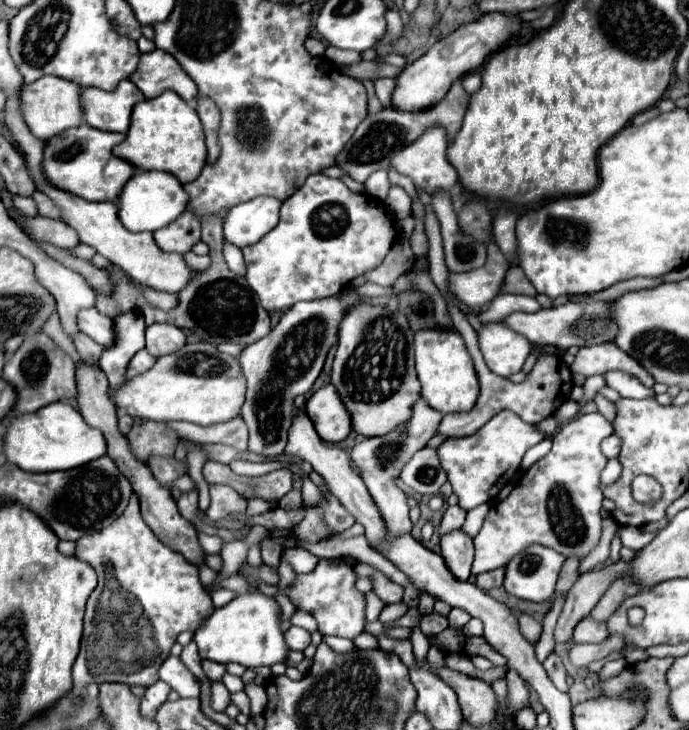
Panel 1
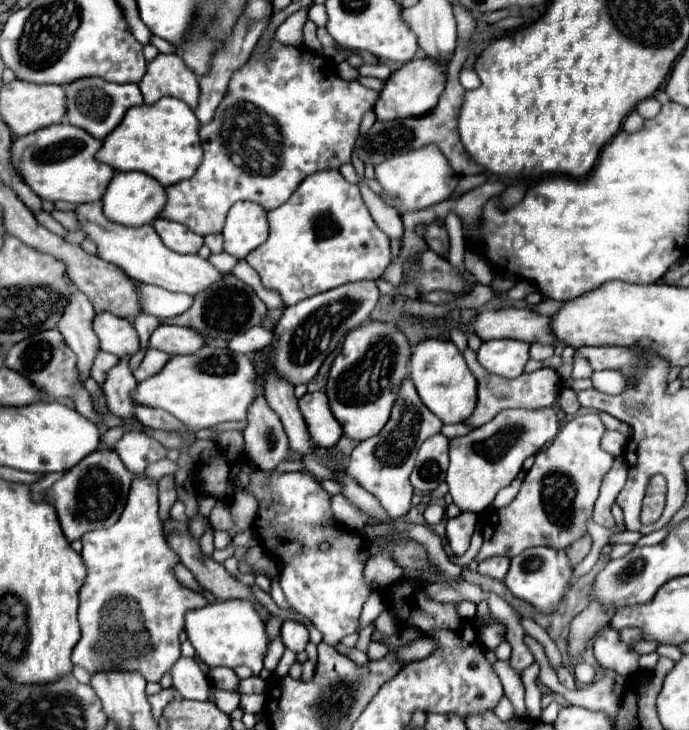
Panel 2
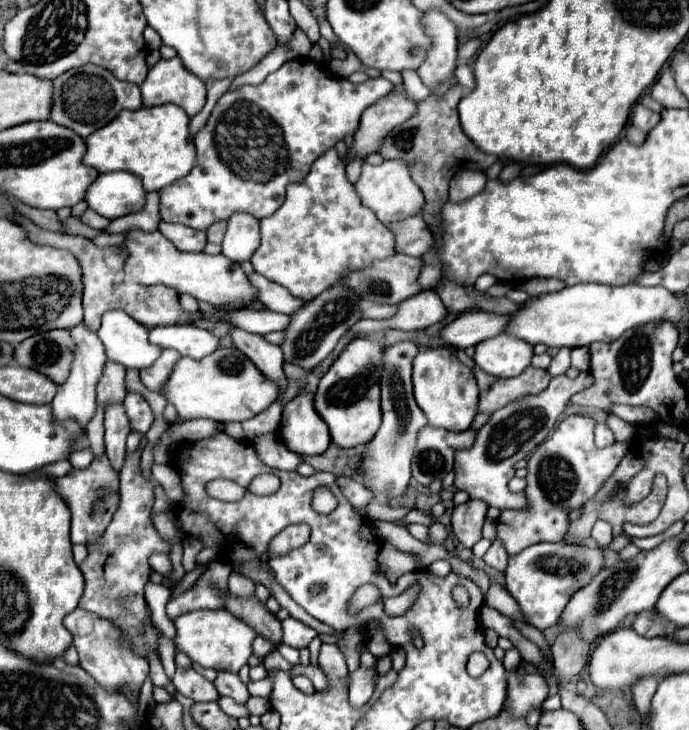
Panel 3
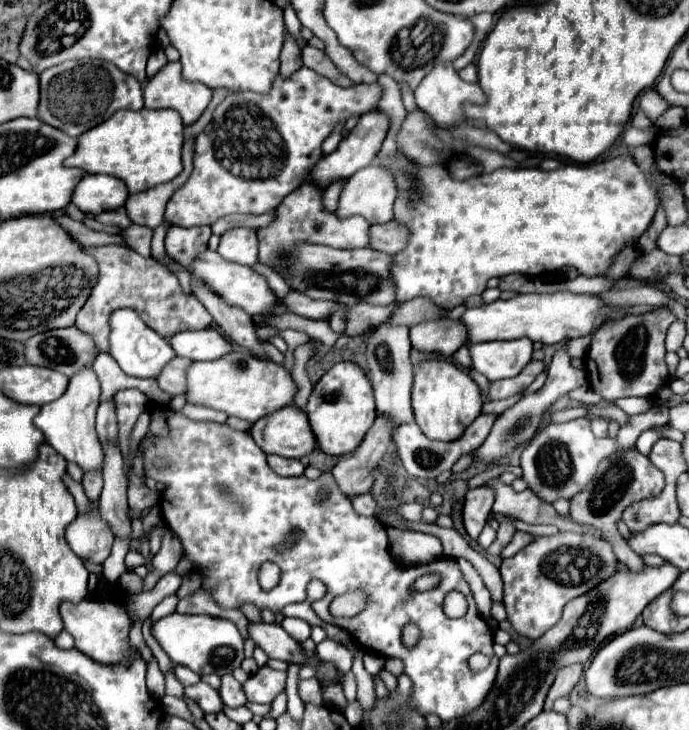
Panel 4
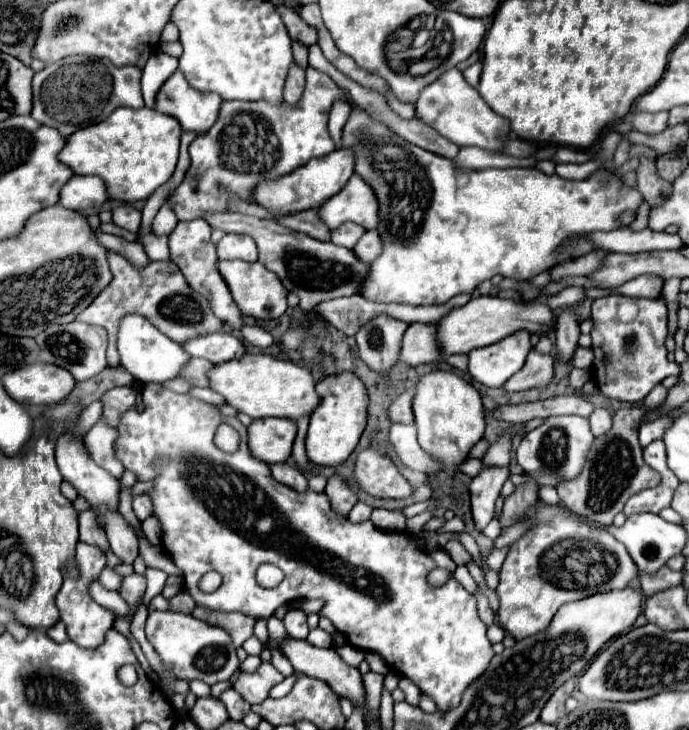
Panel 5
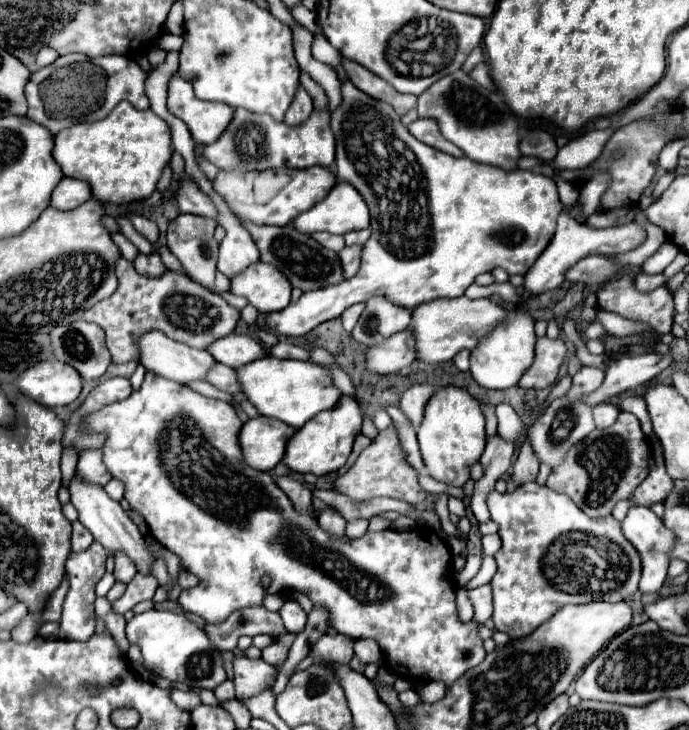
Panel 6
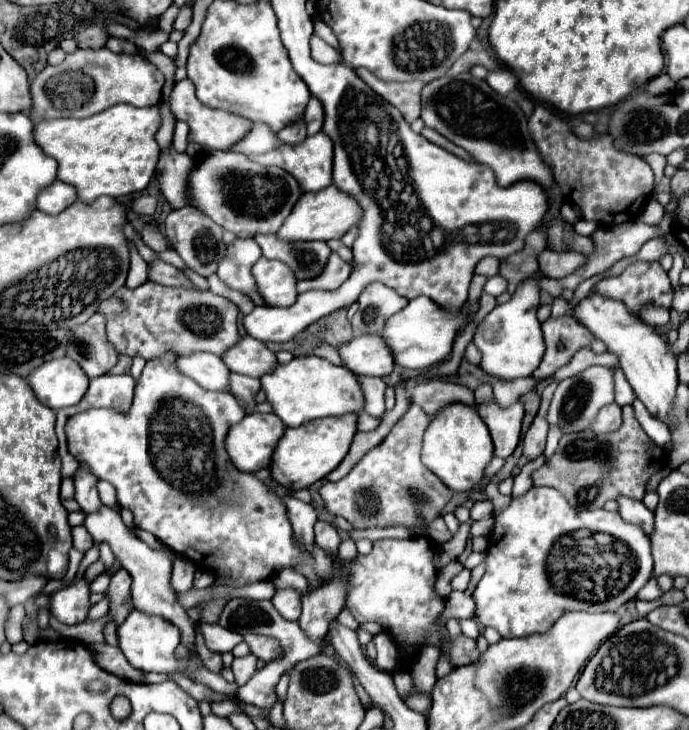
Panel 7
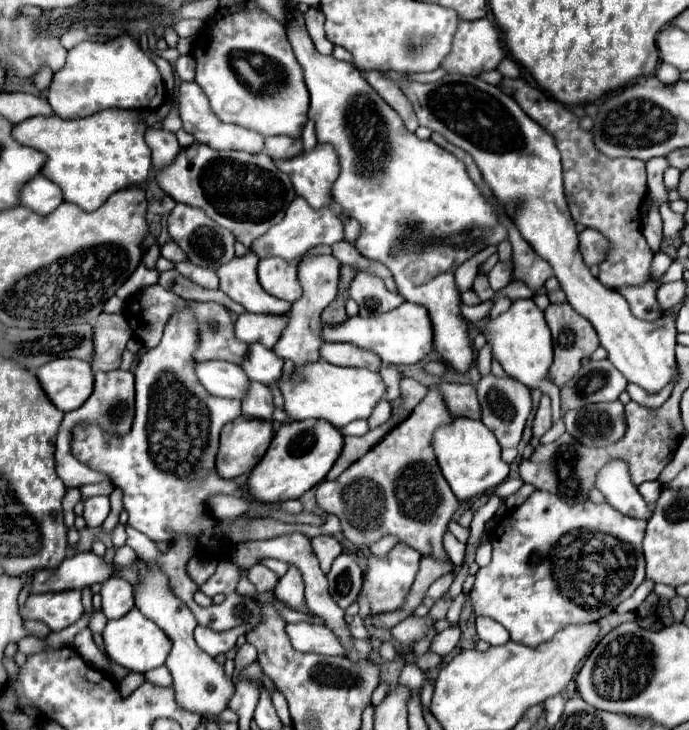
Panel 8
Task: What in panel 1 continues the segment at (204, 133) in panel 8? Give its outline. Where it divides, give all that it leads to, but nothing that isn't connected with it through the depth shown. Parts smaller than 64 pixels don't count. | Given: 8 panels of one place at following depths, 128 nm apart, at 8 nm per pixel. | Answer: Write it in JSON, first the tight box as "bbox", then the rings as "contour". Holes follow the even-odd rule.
{"bbox":[130,48,198,102],"contour":[[[158,48],[140,56],[136,74],[132,74],[130,80],[146,98],[156,98],[166,90],[174,90],[186,102],[194,102],[198,94],[196,84],[192,78],[188,78],[188,74],[184,74],[172,54]]]}

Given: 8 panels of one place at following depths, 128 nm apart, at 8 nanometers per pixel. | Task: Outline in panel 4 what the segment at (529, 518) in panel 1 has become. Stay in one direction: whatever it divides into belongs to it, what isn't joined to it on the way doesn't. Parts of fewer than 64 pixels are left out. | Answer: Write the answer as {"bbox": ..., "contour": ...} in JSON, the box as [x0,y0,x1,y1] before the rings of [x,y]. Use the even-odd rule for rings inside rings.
{"bbox":[502,406,668,558],"contour":[[[652,406],[646,414],[630,416],[627,425],[621,427],[616,438],[596,438],[590,430],[588,418],[576,418],[562,424],[550,424],[536,434],[536,438],[526,446],[522,452],[520,466],[524,470],[524,480],[530,490],[538,494],[540,500],[552,504],[554,500],[566,498],[570,500],[574,494],[584,490],[584,486],[596,476],[598,464],[604,458],[610,458],[616,452],[628,450],[636,444],[636,438],[642,430],[650,430],[654,426],[668,424],[668,408],[666,406]],[[516,532],[514,534],[514,538],[512,538],[512,542],[502,550],[502,558],[508,558],[508,556],[512,556],[512,554],[516,554],[520,548],[524,548],[524,546],[528,546],[528,542],[532,542],[534,540],[534,536],[532,534],[526,534],[526,532]]]}

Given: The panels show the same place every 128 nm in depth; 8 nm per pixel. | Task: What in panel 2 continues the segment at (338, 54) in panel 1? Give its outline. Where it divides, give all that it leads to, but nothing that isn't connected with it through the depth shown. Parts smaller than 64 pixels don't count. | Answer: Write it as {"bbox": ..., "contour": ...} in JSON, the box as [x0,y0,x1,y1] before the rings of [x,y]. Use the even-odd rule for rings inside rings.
{"bbox":[359,63,392,81],"contour":[[[380,63],[377,65],[363,64],[359,68],[359,73],[362,76],[373,76],[383,81],[386,81],[390,77],[390,74],[392,73],[392,71],[384,63]]]}

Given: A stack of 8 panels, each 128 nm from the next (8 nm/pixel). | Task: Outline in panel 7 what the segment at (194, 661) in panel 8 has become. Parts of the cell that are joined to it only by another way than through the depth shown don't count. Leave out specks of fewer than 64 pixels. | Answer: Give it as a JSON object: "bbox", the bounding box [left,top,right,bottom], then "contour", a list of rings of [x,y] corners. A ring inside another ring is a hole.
{"bbox":[84,504,194,656],"contour":[[[102,504],[96,512],[86,514],[84,520],[86,530],[92,534],[94,542],[104,540],[106,544],[110,544],[114,556],[120,560],[122,568],[126,568],[132,576],[132,602],[134,608],[146,614],[156,614],[162,616],[166,620],[170,620],[172,624],[176,624],[182,632],[182,646],[178,650],[178,656],[188,656],[190,648],[194,646],[194,626],[192,620],[188,618],[186,610],[176,602],[176,592],[170,586],[170,572],[172,572],[172,558],[174,552],[164,548],[164,550],[152,550],[150,546],[146,546],[120,518],[120,510],[114,506],[106,506]]]}

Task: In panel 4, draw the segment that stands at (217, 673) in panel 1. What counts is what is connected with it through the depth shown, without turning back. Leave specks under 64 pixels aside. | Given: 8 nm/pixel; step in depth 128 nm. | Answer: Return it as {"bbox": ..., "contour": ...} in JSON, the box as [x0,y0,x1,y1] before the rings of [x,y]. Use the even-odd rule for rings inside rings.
{"bbox":[218,674,246,708],"contour":[[[232,674],[222,676],[222,686],[218,692],[220,692],[222,702],[230,708],[238,708],[238,706],[246,704],[246,694],[242,690],[242,684]]]}

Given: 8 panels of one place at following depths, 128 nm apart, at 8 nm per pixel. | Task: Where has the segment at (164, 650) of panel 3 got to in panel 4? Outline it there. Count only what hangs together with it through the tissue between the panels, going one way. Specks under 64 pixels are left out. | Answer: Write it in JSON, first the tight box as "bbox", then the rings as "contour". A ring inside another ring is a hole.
{"bbox":[150,594,179,622],"contour":[[[176,594],[164,598],[164,600],[154,608],[154,612],[152,612],[152,616],[150,616],[150,622],[158,622],[160,618],[172,614],[172,612],[176,610],[176,604],[178,604],[178,602],[179,598]]]}

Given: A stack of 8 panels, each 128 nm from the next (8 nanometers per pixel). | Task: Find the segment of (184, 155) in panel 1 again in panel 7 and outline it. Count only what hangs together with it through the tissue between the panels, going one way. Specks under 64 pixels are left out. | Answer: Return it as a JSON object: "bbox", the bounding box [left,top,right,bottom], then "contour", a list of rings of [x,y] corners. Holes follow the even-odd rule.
{"bbox":[36,51,177,202],"contour":[[[159,51],[148,52],[148,61],[164,74],[166,80],[161,103],[154,108],[116,104],[84,120],[60,118],[36,124],[36,142],[48,156],[58,162],[58,180],[72,184],[78,190],[78,198],[82,202],[92,202],[98,196],[120,198],[134,192],[142,192],[148,188],[154,176],[160,158],[160,148],[156,144],[154,134],[162,124],[160,107],[169,98],[174,87],[173,77],[177,66],[173,58]]]}

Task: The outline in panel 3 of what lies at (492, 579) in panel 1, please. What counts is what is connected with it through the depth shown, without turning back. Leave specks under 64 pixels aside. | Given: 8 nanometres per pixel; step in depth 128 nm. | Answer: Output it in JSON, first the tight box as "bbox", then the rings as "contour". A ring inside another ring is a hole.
{"bbox":[482,542,508,572],"contour":[[[492,542],[492,546],[488,548],[488,552],[484,554],[482,560],[484,560],[488,566],[504,572],[506,566],[508,566],[508,552],[504,550],[504,546],[502,546],[500,542]]]}

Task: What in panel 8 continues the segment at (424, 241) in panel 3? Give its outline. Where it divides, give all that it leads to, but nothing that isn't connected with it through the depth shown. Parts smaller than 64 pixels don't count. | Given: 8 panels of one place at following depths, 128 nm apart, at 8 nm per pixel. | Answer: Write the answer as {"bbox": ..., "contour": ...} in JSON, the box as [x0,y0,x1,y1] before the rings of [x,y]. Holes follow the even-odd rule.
{"bbox":[274,256,340,368],"contour":[[[306,256],[298,264],[298,282],[304,294],[302,298],[298,298],[296,304],[292,304],[290,322],[284,334],[280,336],[278,344],[274,346],[274,352],[284,360],[292,360],[296,368],[320,358],[320,346],[324,344],[324,338],[320,338],[320,330],[322,330],[320,314],[336,298],[338,280],[340,280],[340,262],[334,256],[312,256],[312,258]]]}

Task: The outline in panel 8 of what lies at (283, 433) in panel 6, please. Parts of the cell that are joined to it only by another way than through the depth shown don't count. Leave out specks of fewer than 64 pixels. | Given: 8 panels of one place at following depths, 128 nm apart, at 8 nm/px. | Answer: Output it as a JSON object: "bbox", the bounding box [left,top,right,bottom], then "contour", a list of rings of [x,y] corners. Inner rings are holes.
{"bbox":[216,416,274,478],"contour":[[[238,416],[228,422],[220,436],[216,470],[222,478],[238,478],[254,470],[274,436],[272,420]]]}

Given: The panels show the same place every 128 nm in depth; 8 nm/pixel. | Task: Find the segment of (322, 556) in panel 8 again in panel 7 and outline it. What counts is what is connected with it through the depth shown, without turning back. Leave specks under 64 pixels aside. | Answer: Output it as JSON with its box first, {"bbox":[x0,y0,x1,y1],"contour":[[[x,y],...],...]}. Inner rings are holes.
{"bbox":[314,520,340,554],"contour":[[[318,520],[316,526],[314,526],[314,534],[316,534],[316,544],[332,554],[336,554],[338,550],[338,544],[340,544],[340,536],[338,536],[338,530],[332,522],[324,522],[324,520]]]}

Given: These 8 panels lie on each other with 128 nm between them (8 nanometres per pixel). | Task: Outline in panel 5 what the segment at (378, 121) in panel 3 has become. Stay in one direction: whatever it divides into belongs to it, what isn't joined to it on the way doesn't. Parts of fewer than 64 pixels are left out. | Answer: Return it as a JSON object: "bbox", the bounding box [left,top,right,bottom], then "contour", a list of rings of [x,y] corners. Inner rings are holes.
{"bbox":[254,148,354,214],"contour":[[[336,148],[328,158],[312,158],[312,162],[300,166],[292,174],[278,178],[276,182],[270,184],[260,184],[254,198],[260,206],[276,212],[276,214],[292,214],[292,212],[302,212],[310,210],[316,206],[322,206],[332,194],[340,192],[344,182],[354,174],[354,154],[352,150],[342,150]]]}

